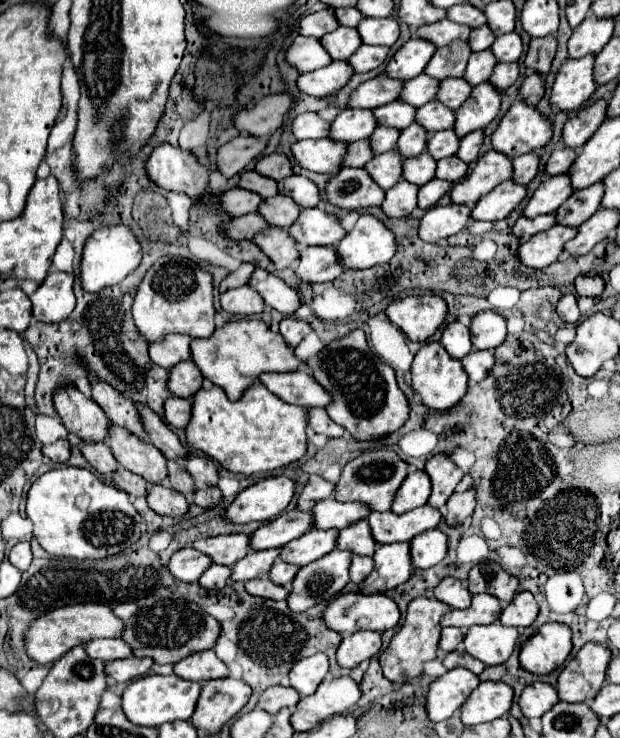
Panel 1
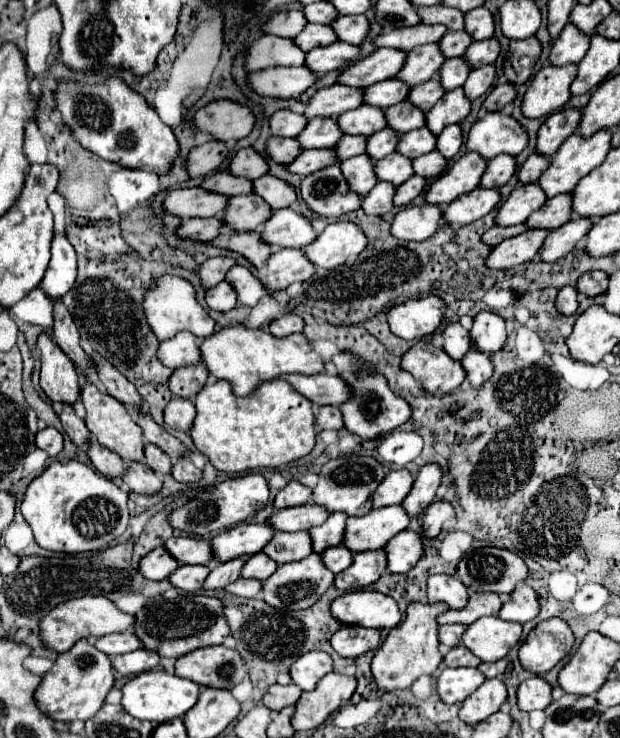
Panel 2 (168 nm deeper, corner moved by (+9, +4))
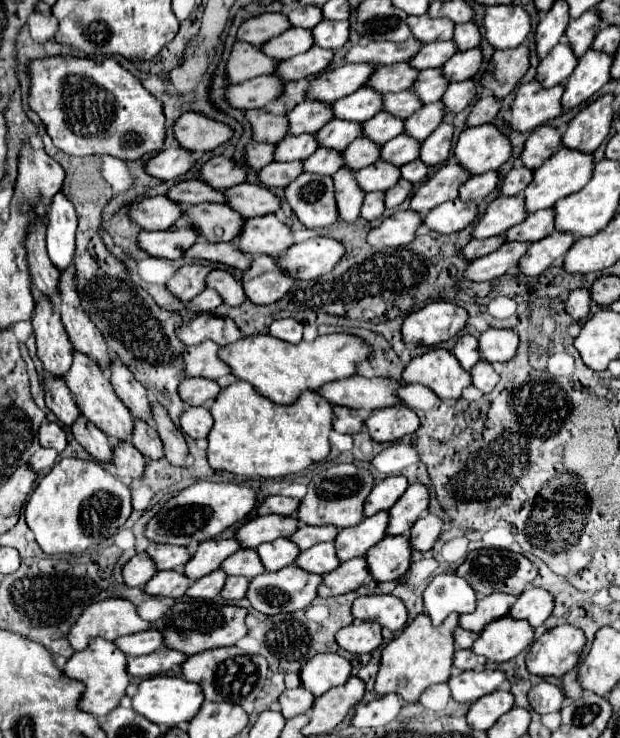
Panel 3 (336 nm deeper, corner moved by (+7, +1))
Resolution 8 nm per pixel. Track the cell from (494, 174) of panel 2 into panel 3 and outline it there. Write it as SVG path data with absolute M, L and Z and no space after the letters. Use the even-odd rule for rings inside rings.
M488 171L486 175L470 177L466 183L462 183L458 197L464 201L482 201L496 189L496 185L498 185L498 173Z

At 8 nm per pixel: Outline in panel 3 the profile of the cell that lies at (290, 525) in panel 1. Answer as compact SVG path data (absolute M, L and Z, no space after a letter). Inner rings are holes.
M210 539L210 541L202 541L198 545L198 551L184 565L184 575L190 581L196 581L196 579L204 577L206 573L216 571L220 567L222 559L226 559L228 555L232 555L238 549L242 549L242 547L238 545L236 539Z

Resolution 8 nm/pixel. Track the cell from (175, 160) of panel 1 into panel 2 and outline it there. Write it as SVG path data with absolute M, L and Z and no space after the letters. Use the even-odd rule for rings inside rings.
M108 78L104 84L92 84L86 80L78 84L60 84L56 102L56 110L60 110L64 122L76 132L76 140L104 160L116 162L124 168L166 174L170 172L174 158L180 154L174 132L160 120L156 110L120 78Z

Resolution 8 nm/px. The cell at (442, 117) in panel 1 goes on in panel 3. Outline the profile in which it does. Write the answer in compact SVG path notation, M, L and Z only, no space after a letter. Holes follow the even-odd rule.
M382 111L376 113L372 119L368 119L366 123L362 123L362 137L374 141L376 145L386 143L400 133L402 133L402 119L394 119L394 115L390 117Z

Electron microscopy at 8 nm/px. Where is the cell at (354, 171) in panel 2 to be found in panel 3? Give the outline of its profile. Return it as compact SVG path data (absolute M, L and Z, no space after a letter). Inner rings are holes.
M338 169L332 175L332 179L334 179L334 197L336 197L336 205L338 205L338 217L344 223L354 223L360 215L364 193L358 191L352 171Z

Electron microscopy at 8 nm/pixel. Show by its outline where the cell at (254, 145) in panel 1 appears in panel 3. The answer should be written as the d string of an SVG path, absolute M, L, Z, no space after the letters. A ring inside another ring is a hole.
M170 147L170 149L158 151L152 159L148 159L144 165L144 171L150 177L156 177L160 181L172 181L186 175L188 169L192 169L192 165L194 165L194 159L188 151Z

